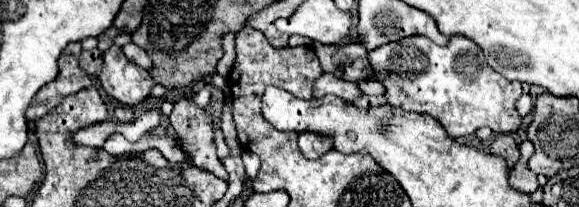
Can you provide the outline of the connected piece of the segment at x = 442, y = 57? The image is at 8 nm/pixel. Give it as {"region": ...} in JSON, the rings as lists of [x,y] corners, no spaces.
{"region":[[[410,35],[400,41],[386,43],[368,53],[368,59],[378,75],[378,81],[386,85],[386,97],[392,107],[402,107],[404,111],[428,113],[438,119],[450,137],[470,135],[480,127],[490,127],[494,133],[512,133],[520,127],[520,115],[514,107],[516,99],[522,95],[522,83],[508,81],[492,67],[488,67],[482,49],[464,35],[452,35],[444,47],[432,43],[424,35]]]}

